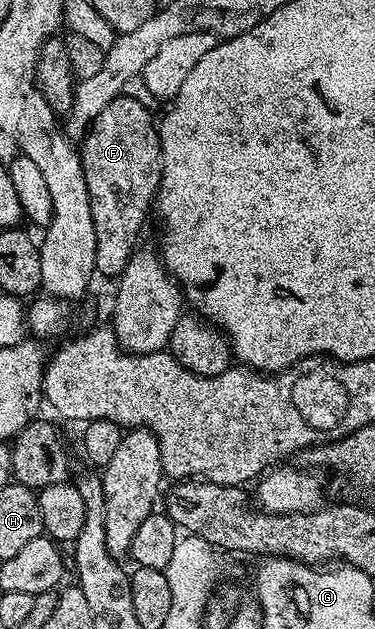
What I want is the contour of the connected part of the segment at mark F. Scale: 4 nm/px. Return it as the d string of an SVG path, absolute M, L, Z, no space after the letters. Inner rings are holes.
M128 94L116 96L90 122L90 130L86 138L81 140L80 154L84 181L88 185L90 194L90 208L92 209L92 225L96 229L96 265L95 272L101 275L121 276L126 268L126 262L136 250L134 242L146 223L146 214L151 214L158 194L158 182L162 180L162 141L160 127L156 122L156 115L149 111L145 103L132 98Z

